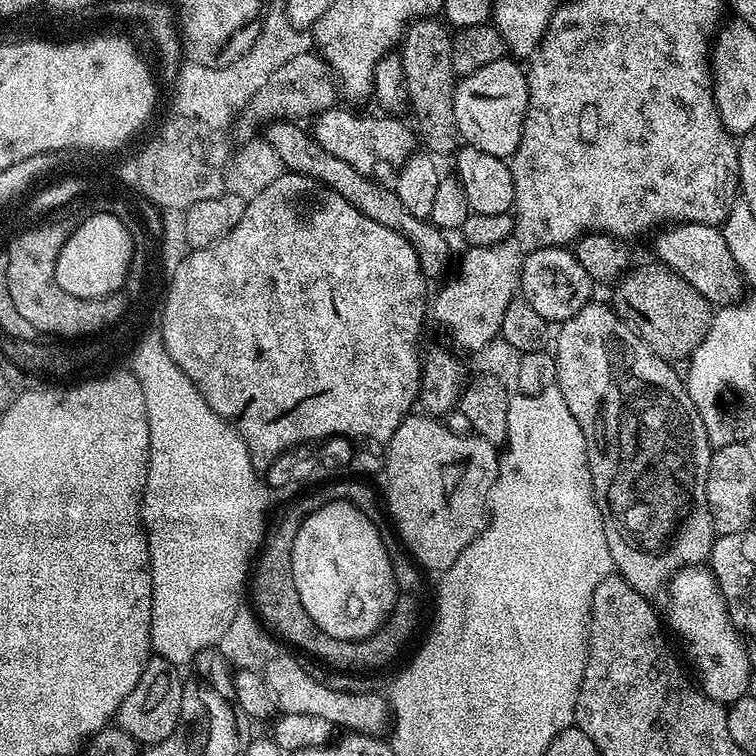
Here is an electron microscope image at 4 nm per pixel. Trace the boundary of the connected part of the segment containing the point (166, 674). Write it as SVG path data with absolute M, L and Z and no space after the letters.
M153 655L142 670L142 678L138 678L138 686L134 686L121 702L114 717L115 723L141 745L151 746L170 738L182 706L185 677L180 676L180 672L181 669L166 658Z

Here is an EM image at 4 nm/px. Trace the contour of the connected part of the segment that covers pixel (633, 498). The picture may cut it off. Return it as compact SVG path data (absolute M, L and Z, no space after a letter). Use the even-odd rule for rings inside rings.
M589 302L578 314L574 314L563 324L559 325L557 334L554 336L554 357L556 360L555 387L560 389L566 406L570 406L570 414L578 422L578 426L584 435L586 450L588 451L588 465L590 466L590 478L592 479L592 493L596 496L596 504L600 507L602 522L606 530L606 546L610 546L612 563L615 571L623 576L624 580L639 592L653 594L665 587L672 579L673 574L680 568L689 566L700 566L712 555L712 542L714 533L712 530L712 519L706 502L706 474L710 466L710 458L713 447L708 442L706 426L694 406L690 402L685 381L675 372L673 365L664 360L655 352L651 352L646 341L632 329L632 327L620 317L607 303L596 304Z

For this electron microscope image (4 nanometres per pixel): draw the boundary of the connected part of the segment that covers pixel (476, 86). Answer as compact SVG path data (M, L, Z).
M512 58L490 62L490 66L482 66L482 70L463 77L457 83L454 118L458 122L460 139L467 147L486 150L486 154L494 154L501 158L510 158L516 153L516 147L524 133L524 115L528 112L528 77L525 69L520 69L515 63L519 64Z

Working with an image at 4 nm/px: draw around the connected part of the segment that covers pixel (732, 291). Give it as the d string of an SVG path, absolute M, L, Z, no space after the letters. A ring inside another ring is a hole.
M676 224L664 231L659 233L659 263L668 265L682 278L686 278L686 282L690 282L690 286L694 286L694 290L698 290L698 294L702 294L702 298L706 298L713 306L727 306L741 299L740 291L745 291L746 281L719 227L711 224Z

